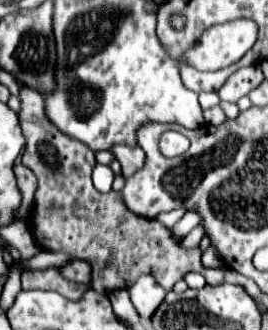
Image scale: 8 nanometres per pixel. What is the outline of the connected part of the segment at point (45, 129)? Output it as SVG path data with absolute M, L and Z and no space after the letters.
M21 86L19 120L21 120L21 130L27 138L27 146L25 146L25 152L21 156L21 162L39 180L39 188L35 192L35 202L33 202L35 214L31 216L31 234L33 234L33 238L41 250L63 252L71 258L71 262L73 260L85 260L91 264L91 282L89 284L71 282L71 280L63 278L59 266L53 266L53 268L45 268L45 270L25 270L21 274L21 288L23 290L53 290L53 292L59 292L61 296L65 296L69 300L81 300L87 290L95 290L99 294L109 296L115 290L125 290L127 286L131 286L131 282L143 272L153 274L155 280L165 290L173 290L175 282L179 282L189 272L201 272L205 276L207 284L221 284L223 282L223 270L221 268L205 268L201 264L203 252L199 246L197 248L183 248L181 240L177 236L173 236L173 232L169 228L165 228L161 222L149 220L145 216L137 216L131 210L127 210L127 206L119 198L119 192L107 192L107 194L99 192L91 182L91 170L95 166L95 152L91 148L87 148L83 142L69 138L57 126L53 126L53 122L45 114L43 96L33 94L33 90L27 90L25 86Z

